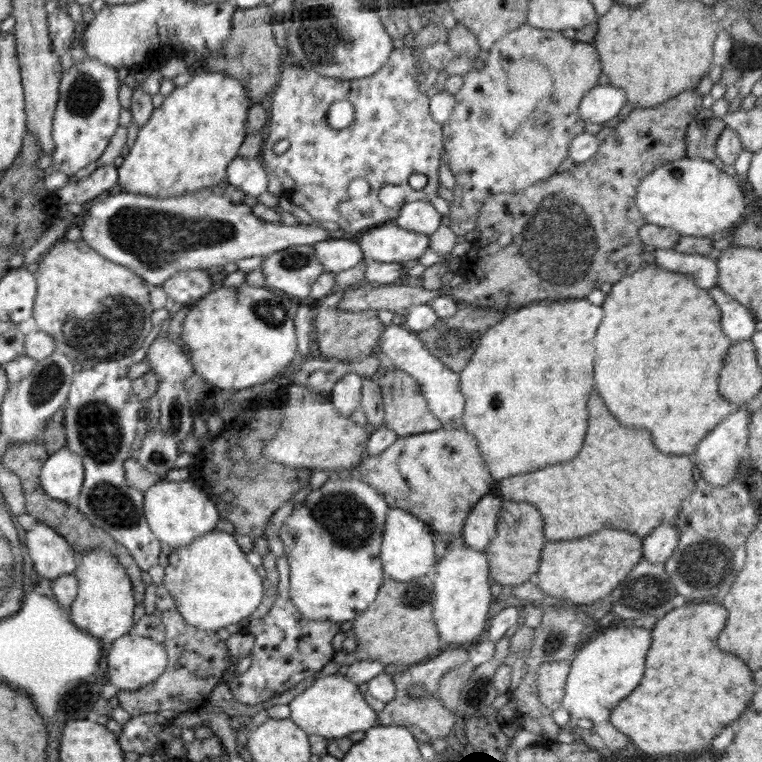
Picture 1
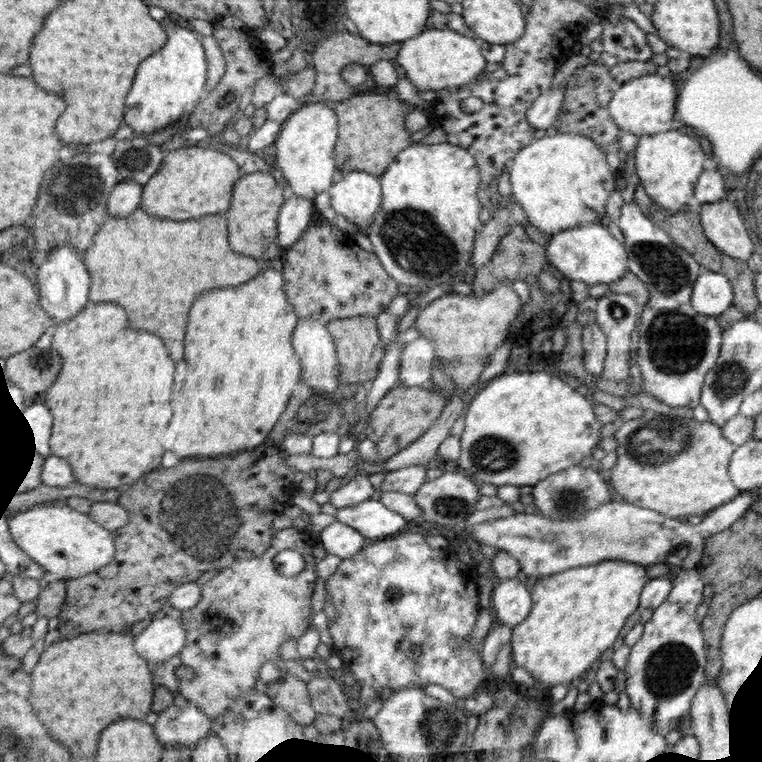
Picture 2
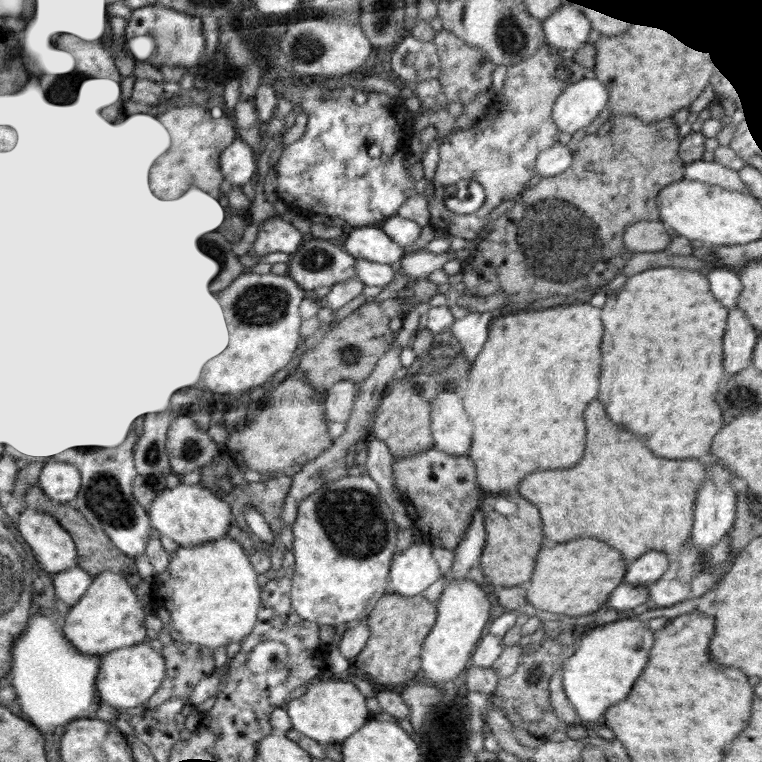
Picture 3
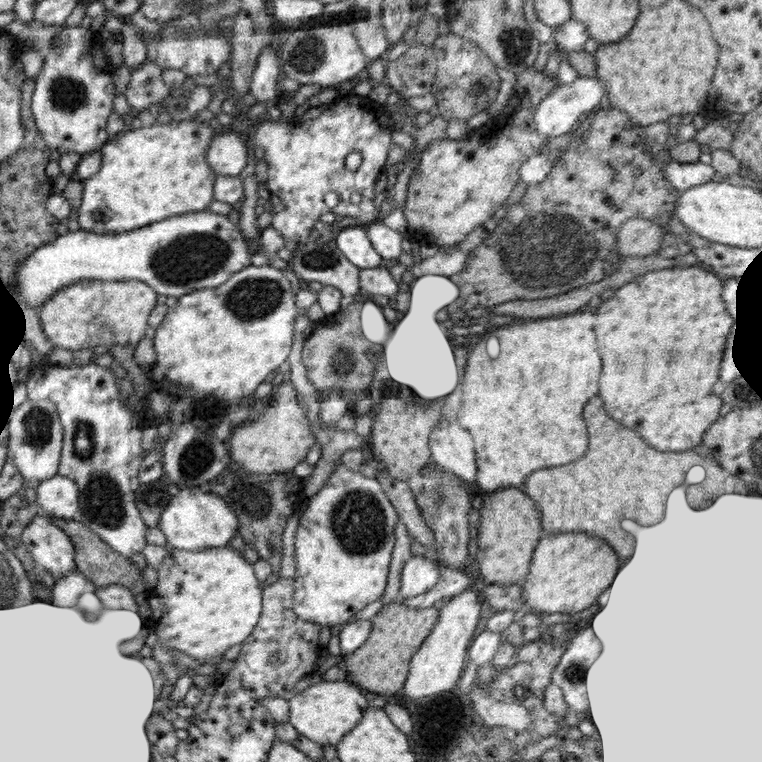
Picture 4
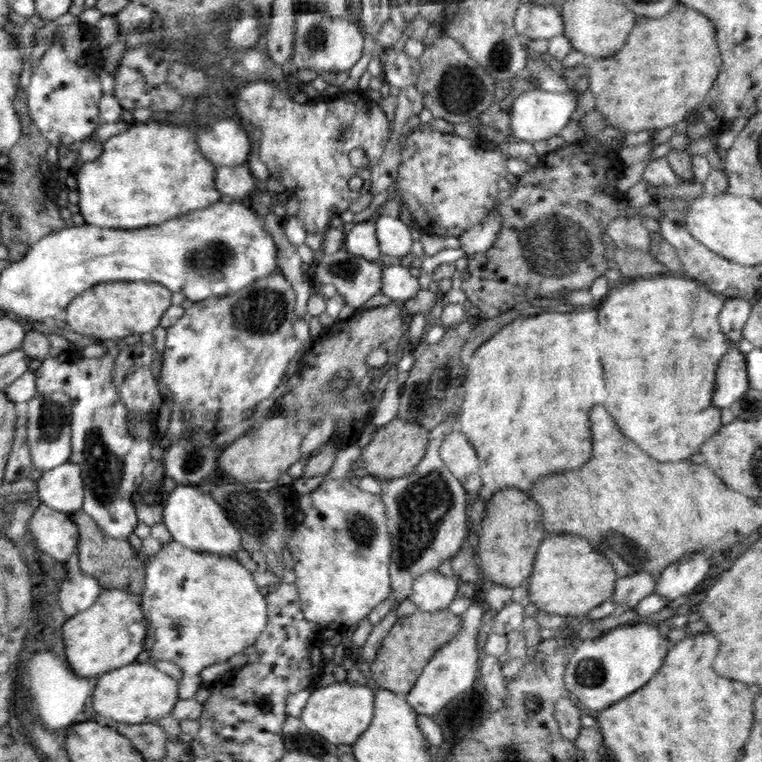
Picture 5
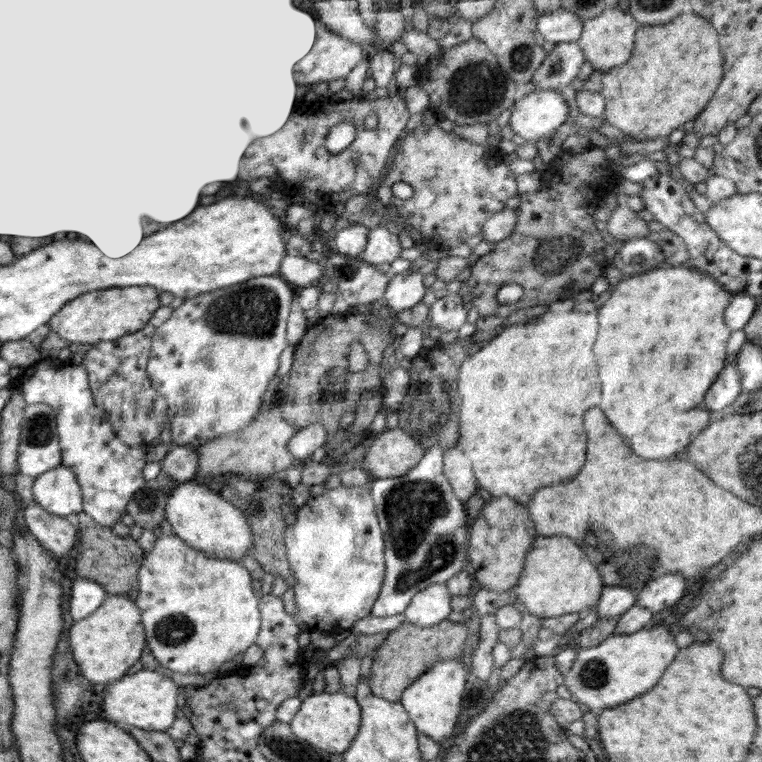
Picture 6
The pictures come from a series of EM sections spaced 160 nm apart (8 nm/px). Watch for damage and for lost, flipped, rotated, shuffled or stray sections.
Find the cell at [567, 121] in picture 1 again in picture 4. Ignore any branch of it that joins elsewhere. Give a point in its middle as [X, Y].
[456, 188]

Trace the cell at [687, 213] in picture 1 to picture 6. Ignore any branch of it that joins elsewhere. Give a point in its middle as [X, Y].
[753, 226]

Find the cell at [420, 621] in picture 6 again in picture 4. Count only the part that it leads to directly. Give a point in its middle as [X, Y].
[419, 575]

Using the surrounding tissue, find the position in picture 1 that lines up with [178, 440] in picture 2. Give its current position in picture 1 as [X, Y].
[586, 318]

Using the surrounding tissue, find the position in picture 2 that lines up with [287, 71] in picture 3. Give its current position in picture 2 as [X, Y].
[465, 703]

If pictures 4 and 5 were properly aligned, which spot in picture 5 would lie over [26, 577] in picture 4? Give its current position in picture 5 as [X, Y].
[27, 571]

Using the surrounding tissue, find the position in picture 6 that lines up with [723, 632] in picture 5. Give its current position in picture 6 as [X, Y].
[720, 631]

